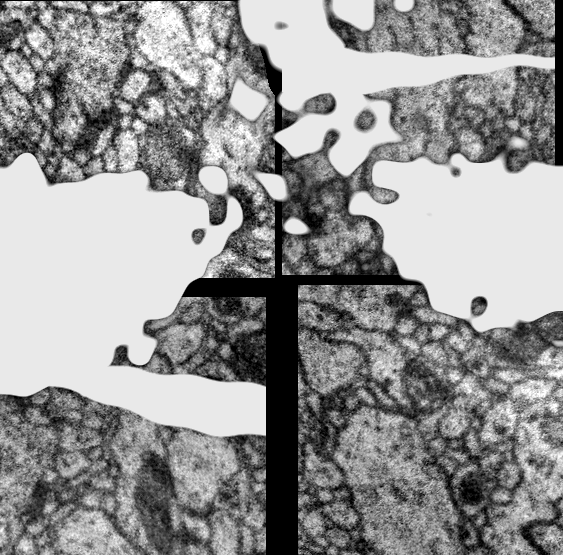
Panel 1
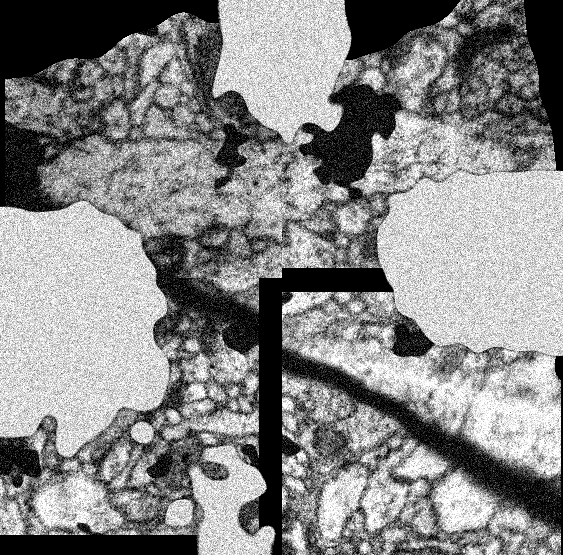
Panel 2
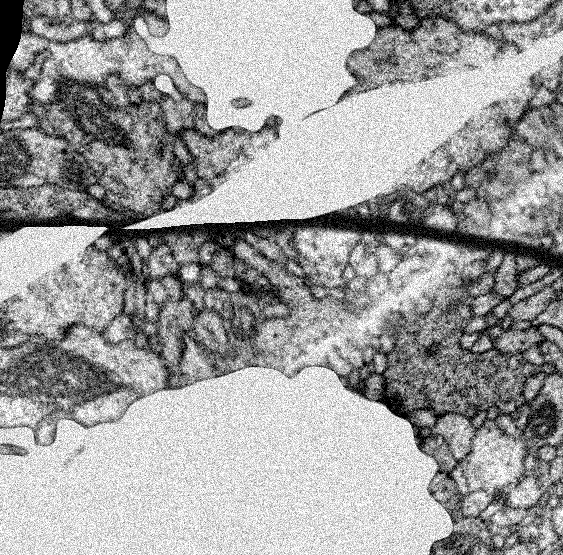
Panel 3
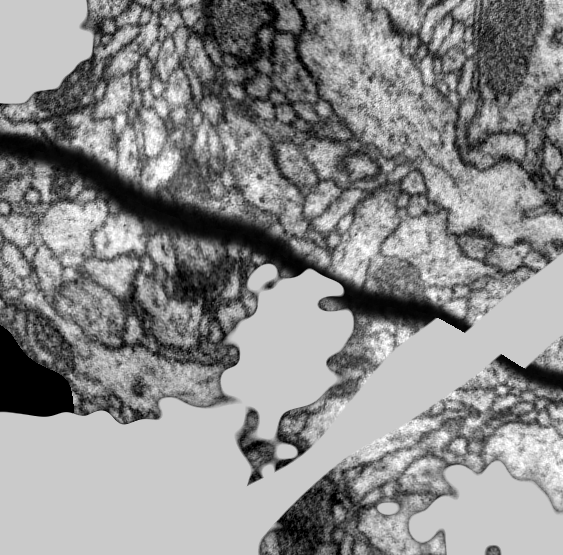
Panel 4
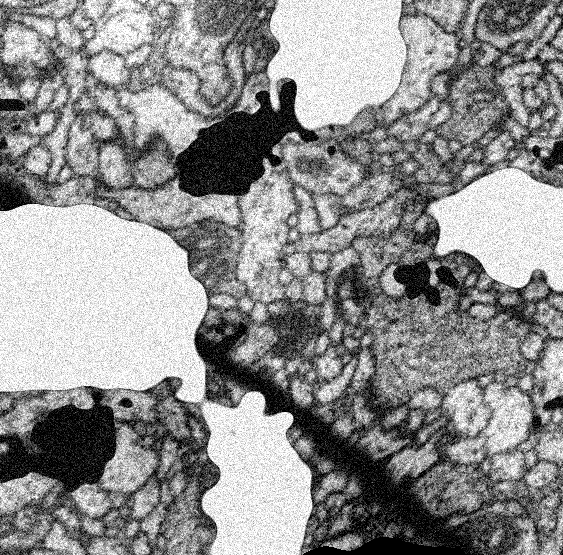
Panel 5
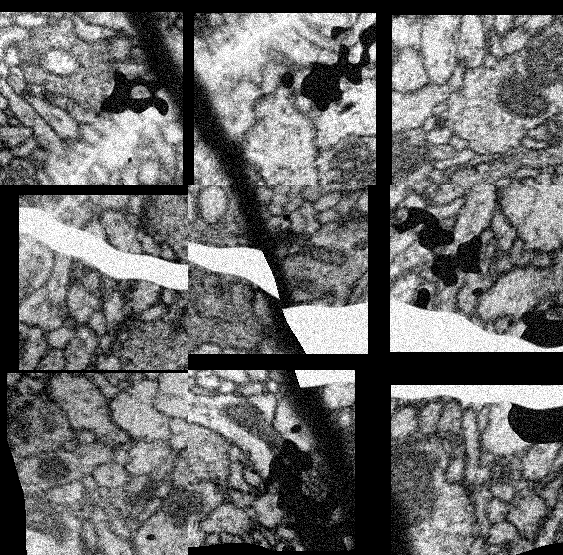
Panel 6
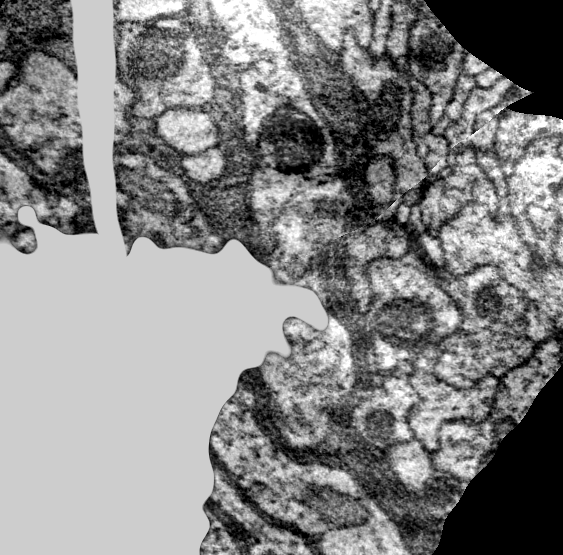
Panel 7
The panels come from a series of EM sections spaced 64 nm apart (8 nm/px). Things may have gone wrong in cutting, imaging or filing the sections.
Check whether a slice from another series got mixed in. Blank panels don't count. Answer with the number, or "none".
7

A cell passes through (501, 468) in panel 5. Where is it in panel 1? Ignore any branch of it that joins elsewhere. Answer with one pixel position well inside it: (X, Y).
(215, 76)

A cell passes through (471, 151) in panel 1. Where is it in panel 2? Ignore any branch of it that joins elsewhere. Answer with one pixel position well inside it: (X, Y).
(354, 219)

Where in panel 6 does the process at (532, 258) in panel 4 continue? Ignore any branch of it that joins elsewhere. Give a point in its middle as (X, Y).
(472, 46)

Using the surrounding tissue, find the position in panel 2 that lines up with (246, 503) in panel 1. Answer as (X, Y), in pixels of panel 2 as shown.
(518, 524)

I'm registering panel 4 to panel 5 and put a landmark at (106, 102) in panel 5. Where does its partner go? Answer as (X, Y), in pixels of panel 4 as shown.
(554, 209)

